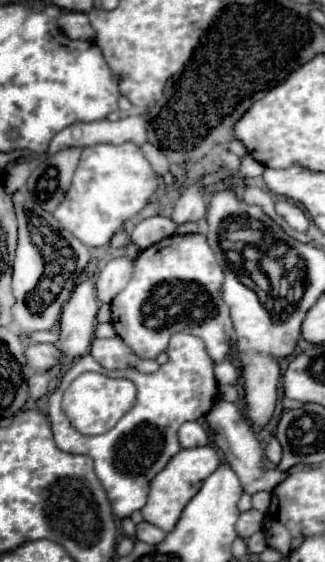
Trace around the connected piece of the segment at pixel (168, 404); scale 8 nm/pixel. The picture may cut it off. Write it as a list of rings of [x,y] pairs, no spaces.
[[[175,333],[171,337],[171,343],[175,343],[175,353],[171,353],[171,361],[161,365],[157,373],[149,373],[149,375],[135,369],[119,369],[119,371],[99,369],[93,355],[87,353],[71,365],[71,369],[61,379],[59,387],[49,397],[49,419],[51,419],[55,443],[59,443],[59,411],[61,411],[59,401],[63,397],[63,391],[81,373],[103,371],[109,377],[127,377],[137,385],[135,407],[125,417],[121,417],[121,421],[105,435],[95,435],[95,437],[81,435],[77,433],[75,427],[71,427],[69,419],[63,415],[63,451],[89,455],[95,461],[95,473],[107,491],[107,497],[113,507],[113,515],[119,521],[123,521],[125,517],[131,517],[133,511],[139,511],[143,507],[149,495],[151,479],[159,471],[163,471],[171,455],[181,451],[179,437],[177,437],[179,427],[187,421],[197,421],[205,417],[205,413],[209,411],[217,395],[217,381],[213,377],[213,361],[209,359],[205,351],[203,341],[187,333]]]

